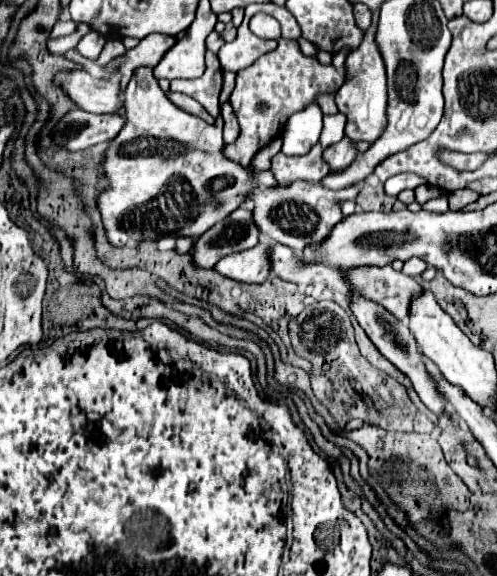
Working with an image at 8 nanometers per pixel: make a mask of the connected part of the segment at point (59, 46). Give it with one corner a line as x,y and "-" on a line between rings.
80,23
73,34
49,40
48,51
51,54
64,55
67,51
76,48
81,38
92,31
89,25

